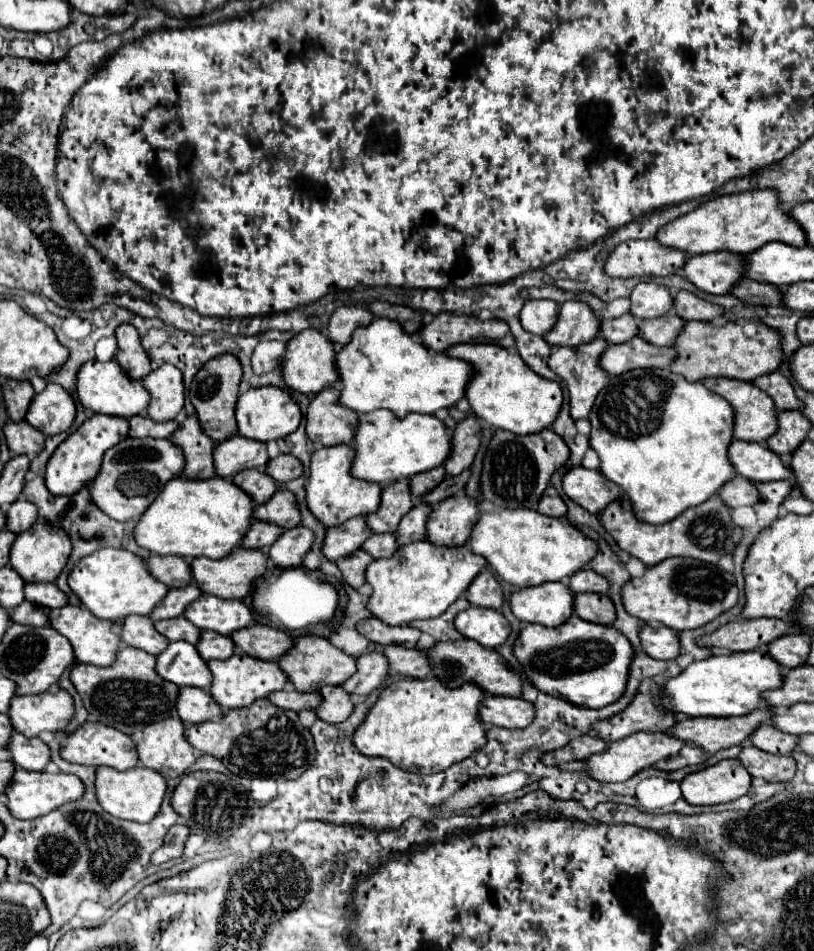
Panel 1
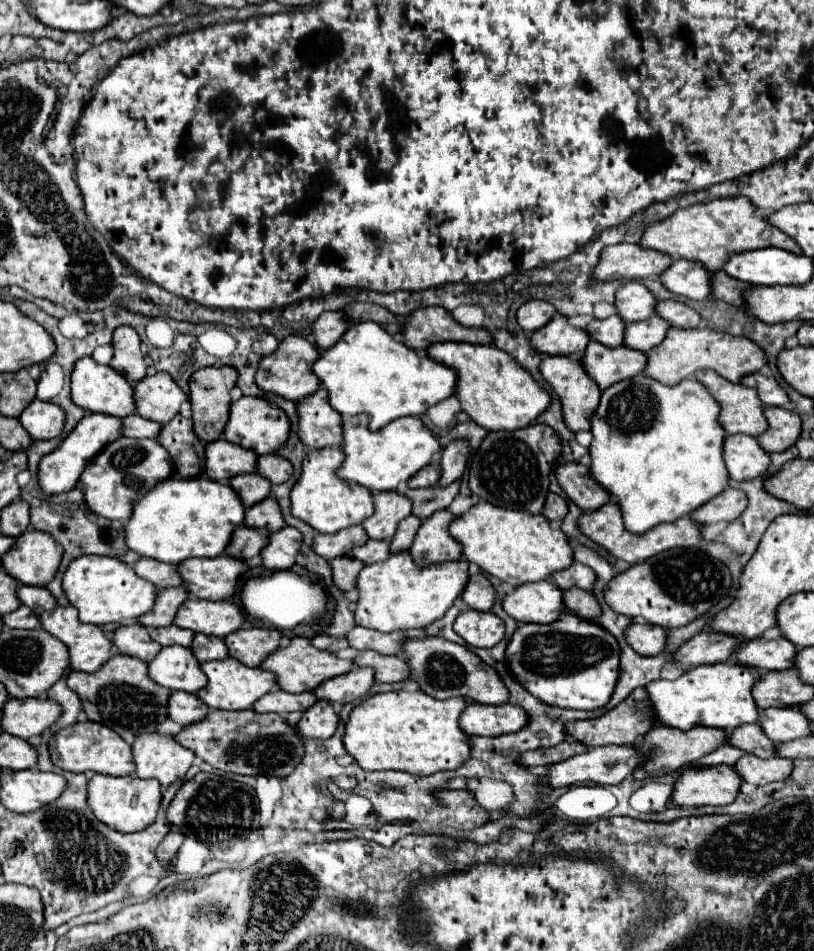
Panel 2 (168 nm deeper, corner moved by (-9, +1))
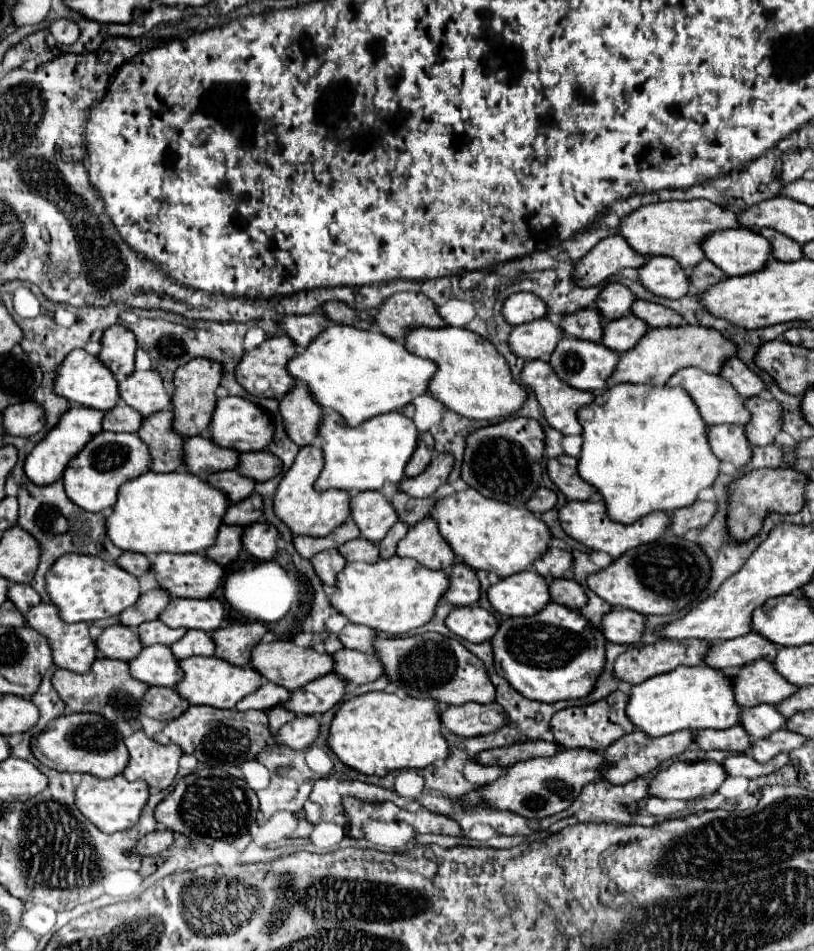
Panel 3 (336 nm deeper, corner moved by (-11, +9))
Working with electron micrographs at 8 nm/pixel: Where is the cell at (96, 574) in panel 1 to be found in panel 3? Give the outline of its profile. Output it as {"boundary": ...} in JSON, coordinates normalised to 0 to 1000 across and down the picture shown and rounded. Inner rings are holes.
{"boundary":[[[77,584],[77,588],[72,588],[58,603],[58,621],[63,626],[63,634],[72,638],[72,647],[82,655],[112,655],[146,647],[156,638],[166,636],[173,626],[168,607],[151,600],[146,594],[131,592],[117,584]]]}

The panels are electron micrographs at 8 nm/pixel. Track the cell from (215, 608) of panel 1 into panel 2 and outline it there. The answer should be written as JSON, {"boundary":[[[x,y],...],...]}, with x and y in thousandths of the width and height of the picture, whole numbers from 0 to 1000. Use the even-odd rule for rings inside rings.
{"boundary":[[[232,628],[220,638],[213,655],[240,666],[279,670],[301,655],[301,649],[284,632],[244,632]]]}

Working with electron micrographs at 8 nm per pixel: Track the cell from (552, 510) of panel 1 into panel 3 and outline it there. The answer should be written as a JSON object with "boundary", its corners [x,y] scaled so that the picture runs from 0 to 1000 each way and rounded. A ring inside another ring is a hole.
{"boundary":[[[662,512],[662,516],[657,516],[657,521],[647,527],[647,533],[657,539],[657,542],[667,542],[672,537],[677,537],[684,529],[684,521],[672,514],[672,512]]]}

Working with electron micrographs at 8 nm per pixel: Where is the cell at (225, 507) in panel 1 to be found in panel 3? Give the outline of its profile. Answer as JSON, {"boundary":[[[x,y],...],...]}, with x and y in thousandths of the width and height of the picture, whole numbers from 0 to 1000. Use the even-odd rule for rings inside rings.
{"boundary":[[[181,495],[146,514],[146,525],[131,544],[131,563],[146,577],[168,579],[183,587],[198,580],[249,580],[264,573],[281,531],[284,527],[274,516],[232,495]]]}

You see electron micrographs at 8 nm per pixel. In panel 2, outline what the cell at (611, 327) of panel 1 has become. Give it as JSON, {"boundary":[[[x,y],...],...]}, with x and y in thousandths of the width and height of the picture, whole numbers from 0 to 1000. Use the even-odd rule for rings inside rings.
{"boundary":[[[751,331],[741,338],[736,335],[729,335],[721,344],[719,344],[719,350],[736,359],[738,363],[743,365],[760,365],[765,363],[765,350],[768,350],[768,340],[763,338],[760,331]]]}

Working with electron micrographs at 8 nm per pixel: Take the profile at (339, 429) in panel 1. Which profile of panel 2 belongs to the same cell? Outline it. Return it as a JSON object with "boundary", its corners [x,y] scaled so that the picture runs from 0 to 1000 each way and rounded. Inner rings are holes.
{"boundary":[[[397,407],[365,424],[365,438],[365,457],[375,470],[397,472],[419,468],[419,436],[404,428]]]}

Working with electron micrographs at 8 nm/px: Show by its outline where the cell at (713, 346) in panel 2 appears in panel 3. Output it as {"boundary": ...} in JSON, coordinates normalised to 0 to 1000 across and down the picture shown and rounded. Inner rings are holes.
{"boundary":[[[839,342],[839,344],[797,346],[792,354],[775,369],[763,373],[760,386],[756,388],[756,394],[748,399],[746,407],[756,403],[765,403],[765,401],[817,405],[824,399],[824,394],[829,394],[839,386],[859,386],[871,392],[883,392],[888,384],[893,382],[893,377],[903,373],[905,373],[905,363],[873,344]]]}

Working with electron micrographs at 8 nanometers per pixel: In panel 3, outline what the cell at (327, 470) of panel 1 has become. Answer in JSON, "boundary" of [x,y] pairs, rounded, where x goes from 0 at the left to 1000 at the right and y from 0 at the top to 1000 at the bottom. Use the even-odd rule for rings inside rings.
{"boundary":[[[377,468],[370,470],[367,478],[362,481],[362,487],[345,504],[340,516],[338,516],[338,539],[343,546],[348,546],[355,556],[362,563],[385,563],[397,565],[421,552],[431,544],[431,521],[421,514],[407,514],[407,516],[392,516],[387,514],[387,504],[392,495],[397,495],[397,474],[394,470]]]}

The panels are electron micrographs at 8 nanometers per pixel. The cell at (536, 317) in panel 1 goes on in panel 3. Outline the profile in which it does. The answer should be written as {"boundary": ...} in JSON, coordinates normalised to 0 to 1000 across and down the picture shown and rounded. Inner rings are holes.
{"boundary":[[[630,308],[618,321],[618,333],[628,342],[652,340],[670,331],[672,331],[670,317],[655,308]]]}

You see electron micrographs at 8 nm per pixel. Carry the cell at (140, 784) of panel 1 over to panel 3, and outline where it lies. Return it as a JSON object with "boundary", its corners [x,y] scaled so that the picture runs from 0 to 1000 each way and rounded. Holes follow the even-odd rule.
{"boundary":[[[104,813],[100,819],[100,825],[92,832],[95,849],[97,853],[117,865],[127,876],[141,876],[163,870],[171,863],[171,857],[176,853],[176,846],[183,840],[183,825],[171,819],[171,821],[156,821],[151,815],[136,817],[136,819],[122,819],[117,815]]]}

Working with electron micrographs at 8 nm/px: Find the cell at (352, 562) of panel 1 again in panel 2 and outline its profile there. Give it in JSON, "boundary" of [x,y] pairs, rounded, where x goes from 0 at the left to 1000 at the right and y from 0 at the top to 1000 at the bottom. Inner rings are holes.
{"boundary":[[[414,586],[407,592],[407,600],[409,600],[409,613],[419,619],[419,621],[431,621],[436,619],[436,609],[443,600],[443,592],[439,588],[431,586]]]}

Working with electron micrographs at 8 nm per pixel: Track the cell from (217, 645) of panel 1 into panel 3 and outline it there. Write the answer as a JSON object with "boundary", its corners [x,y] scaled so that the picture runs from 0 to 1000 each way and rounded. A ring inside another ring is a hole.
{"boundary":[[[232,661],[225,672],[210,678],[217,693],[230,693],[235,689],[264,689],[264,676],[254,664]]]}

